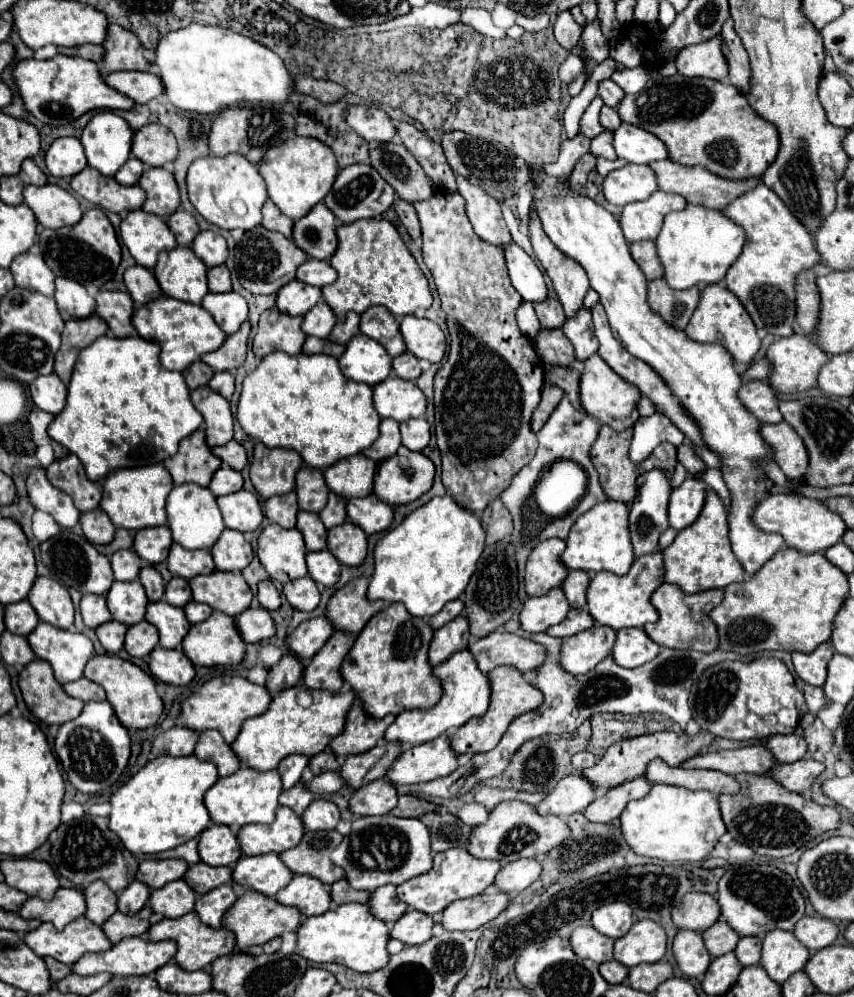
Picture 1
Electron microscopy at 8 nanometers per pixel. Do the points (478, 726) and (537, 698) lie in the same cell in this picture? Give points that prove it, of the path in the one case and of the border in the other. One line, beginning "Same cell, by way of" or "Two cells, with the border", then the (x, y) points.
Same cell, by way of (482, 729)

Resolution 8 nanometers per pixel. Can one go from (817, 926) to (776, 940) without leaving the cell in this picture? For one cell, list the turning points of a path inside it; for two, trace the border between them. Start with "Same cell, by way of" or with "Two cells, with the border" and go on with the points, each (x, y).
Two cells, with the border (792, 931), (793, 935), (795, 935), (795, 937), (797, 937), (797, 939), (810, 952), (813, 953)

